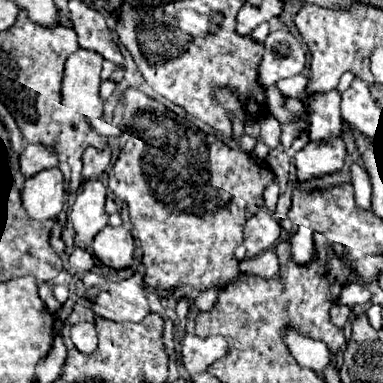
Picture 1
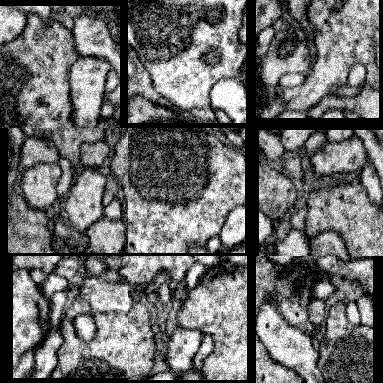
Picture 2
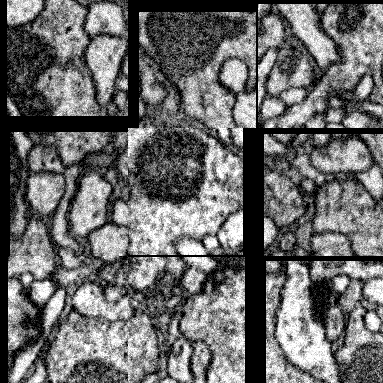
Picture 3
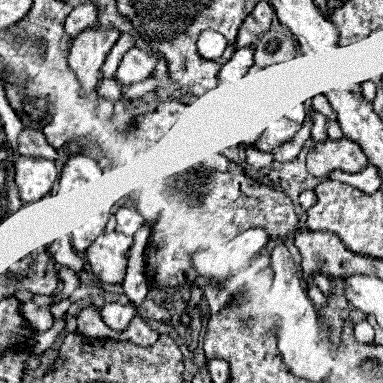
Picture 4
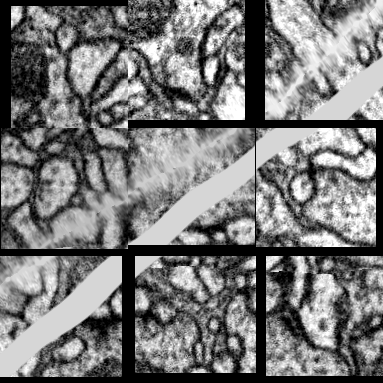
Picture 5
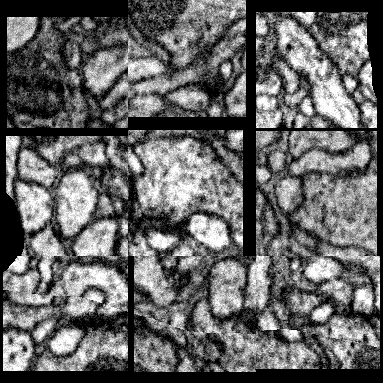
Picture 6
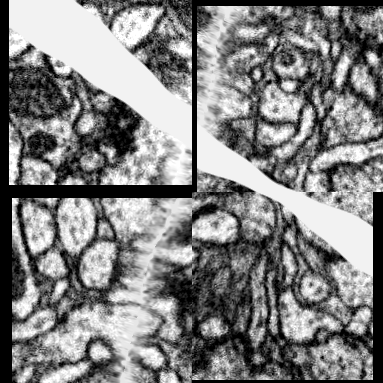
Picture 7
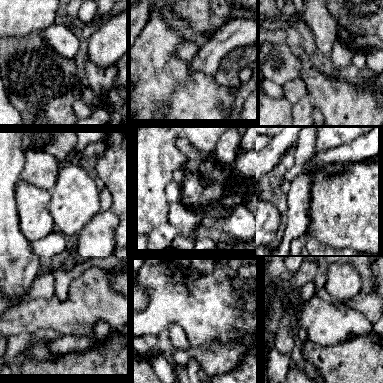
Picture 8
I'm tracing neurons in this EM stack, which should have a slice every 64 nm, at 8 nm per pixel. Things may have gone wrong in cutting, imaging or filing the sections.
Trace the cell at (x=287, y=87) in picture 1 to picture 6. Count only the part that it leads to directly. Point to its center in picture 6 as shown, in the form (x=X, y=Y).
(x=263, y=103)

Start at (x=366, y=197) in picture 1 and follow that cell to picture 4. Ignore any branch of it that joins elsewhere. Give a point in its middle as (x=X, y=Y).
(x=367, y=181)

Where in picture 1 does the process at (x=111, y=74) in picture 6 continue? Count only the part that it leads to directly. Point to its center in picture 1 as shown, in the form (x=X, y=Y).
(x=81, y=90)

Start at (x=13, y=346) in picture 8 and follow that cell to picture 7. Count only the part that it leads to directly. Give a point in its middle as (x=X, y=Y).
(x=22, y=378)

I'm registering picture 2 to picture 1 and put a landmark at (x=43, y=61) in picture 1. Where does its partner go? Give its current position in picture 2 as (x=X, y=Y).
(x=46, y=72)

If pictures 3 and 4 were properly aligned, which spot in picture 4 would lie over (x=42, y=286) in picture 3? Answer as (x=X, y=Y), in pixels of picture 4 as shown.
(x=44, y=301)

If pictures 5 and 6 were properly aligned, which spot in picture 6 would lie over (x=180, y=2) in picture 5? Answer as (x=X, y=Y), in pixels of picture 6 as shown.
(x=198, y=4)

